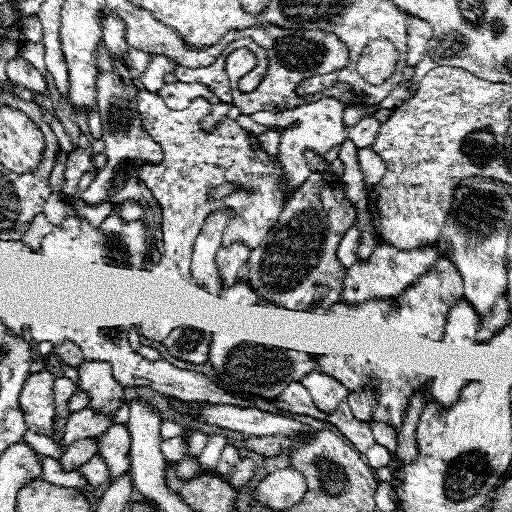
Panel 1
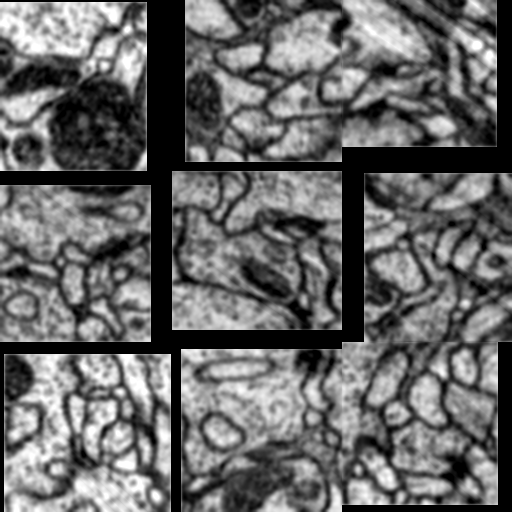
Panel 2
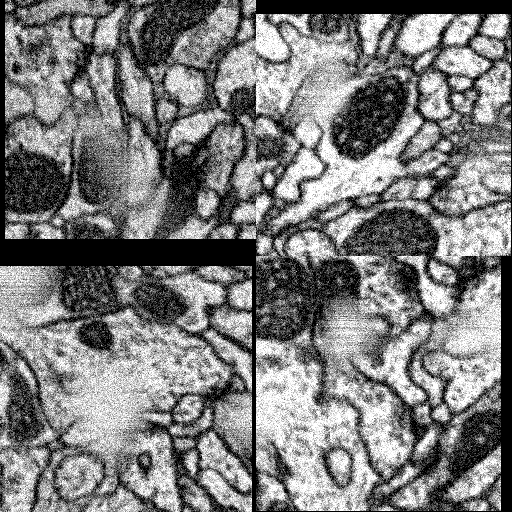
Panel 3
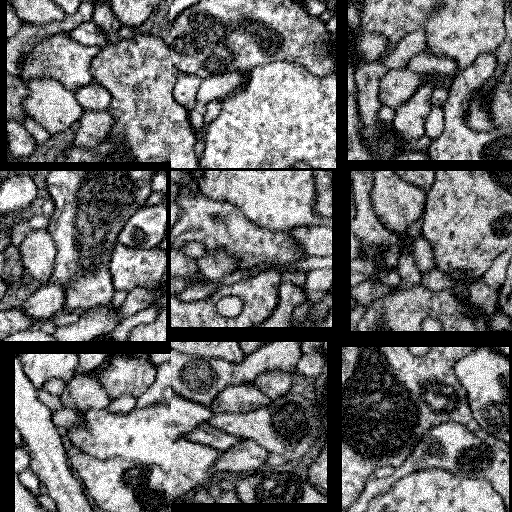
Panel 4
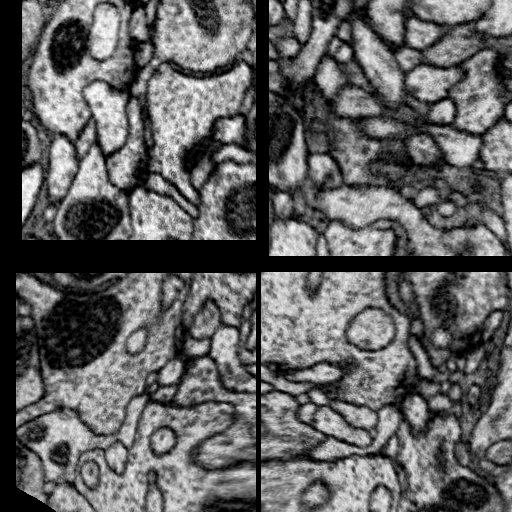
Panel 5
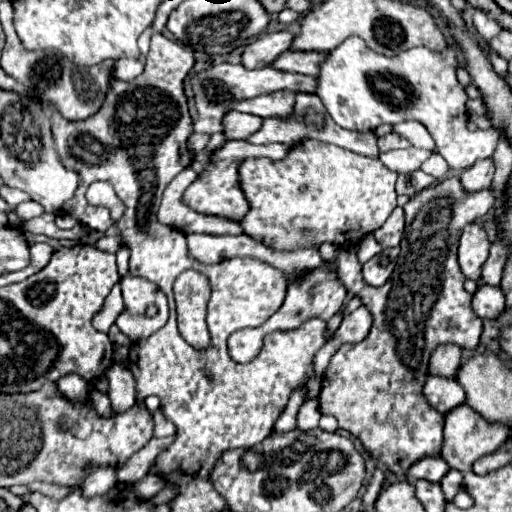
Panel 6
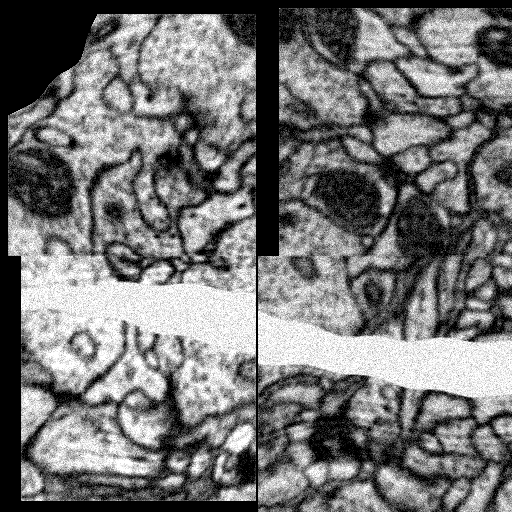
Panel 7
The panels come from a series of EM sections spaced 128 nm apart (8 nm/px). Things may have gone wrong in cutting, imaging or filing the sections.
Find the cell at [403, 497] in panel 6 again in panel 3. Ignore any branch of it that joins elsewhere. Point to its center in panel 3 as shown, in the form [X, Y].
[494, 89]

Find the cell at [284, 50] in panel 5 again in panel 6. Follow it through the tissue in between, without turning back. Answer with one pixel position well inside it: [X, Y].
[480, 176]

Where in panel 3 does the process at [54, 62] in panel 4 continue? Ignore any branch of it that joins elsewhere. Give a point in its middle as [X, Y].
[463, 102]

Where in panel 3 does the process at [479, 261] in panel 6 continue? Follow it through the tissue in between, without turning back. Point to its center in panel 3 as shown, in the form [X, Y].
[187, 86]

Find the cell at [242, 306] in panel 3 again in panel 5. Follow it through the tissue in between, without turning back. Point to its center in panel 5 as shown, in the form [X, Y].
[108, 104]

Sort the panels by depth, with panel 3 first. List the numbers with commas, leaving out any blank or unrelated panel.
3, 1, 7, 5, 2, 4, 6

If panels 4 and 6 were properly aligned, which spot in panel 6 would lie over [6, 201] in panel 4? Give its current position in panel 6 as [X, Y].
[507, 281]

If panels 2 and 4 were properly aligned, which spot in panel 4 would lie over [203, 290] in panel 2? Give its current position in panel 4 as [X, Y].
[292, 217]

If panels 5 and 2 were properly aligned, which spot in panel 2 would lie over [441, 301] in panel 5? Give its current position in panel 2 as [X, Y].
[254, 486]

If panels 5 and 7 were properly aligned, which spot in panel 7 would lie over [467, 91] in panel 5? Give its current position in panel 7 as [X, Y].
[456, 473]

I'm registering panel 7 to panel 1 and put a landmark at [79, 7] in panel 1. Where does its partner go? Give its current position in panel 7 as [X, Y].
[84, 459]

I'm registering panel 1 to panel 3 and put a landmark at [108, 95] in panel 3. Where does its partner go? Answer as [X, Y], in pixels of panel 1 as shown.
[321, 408]

